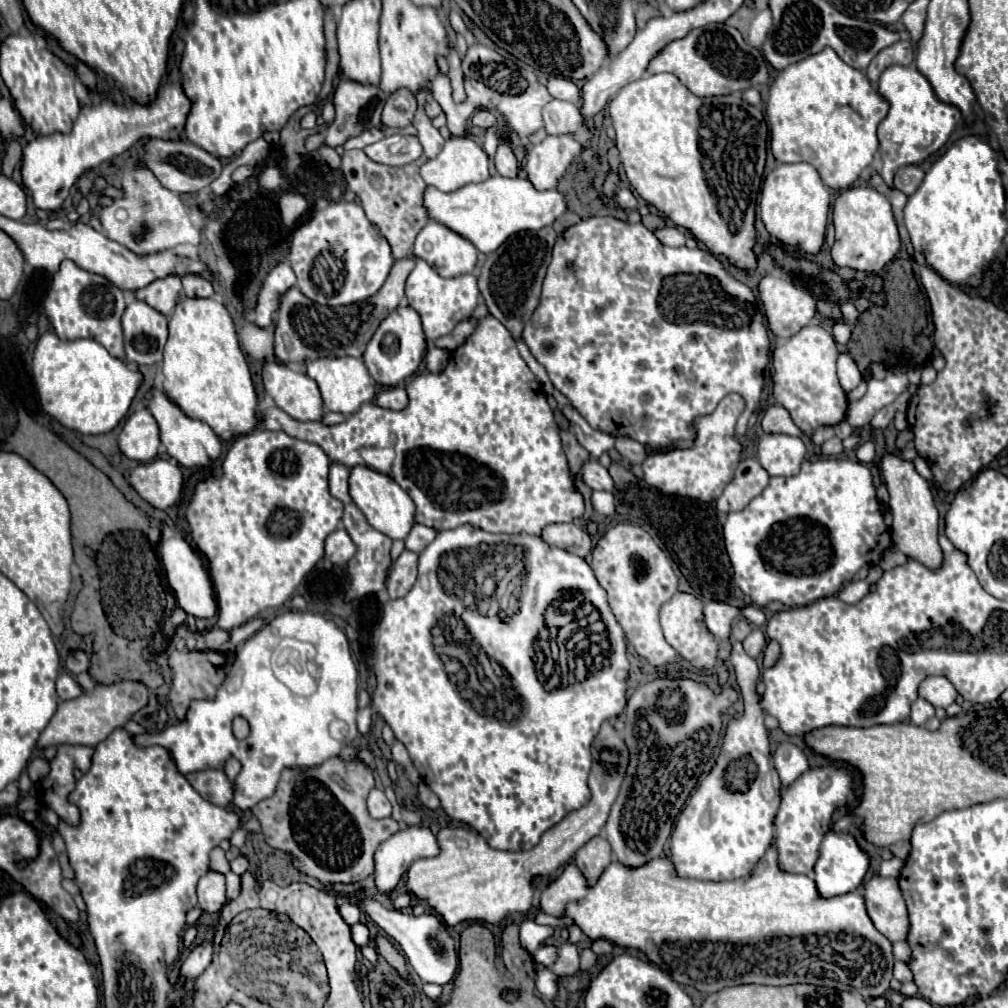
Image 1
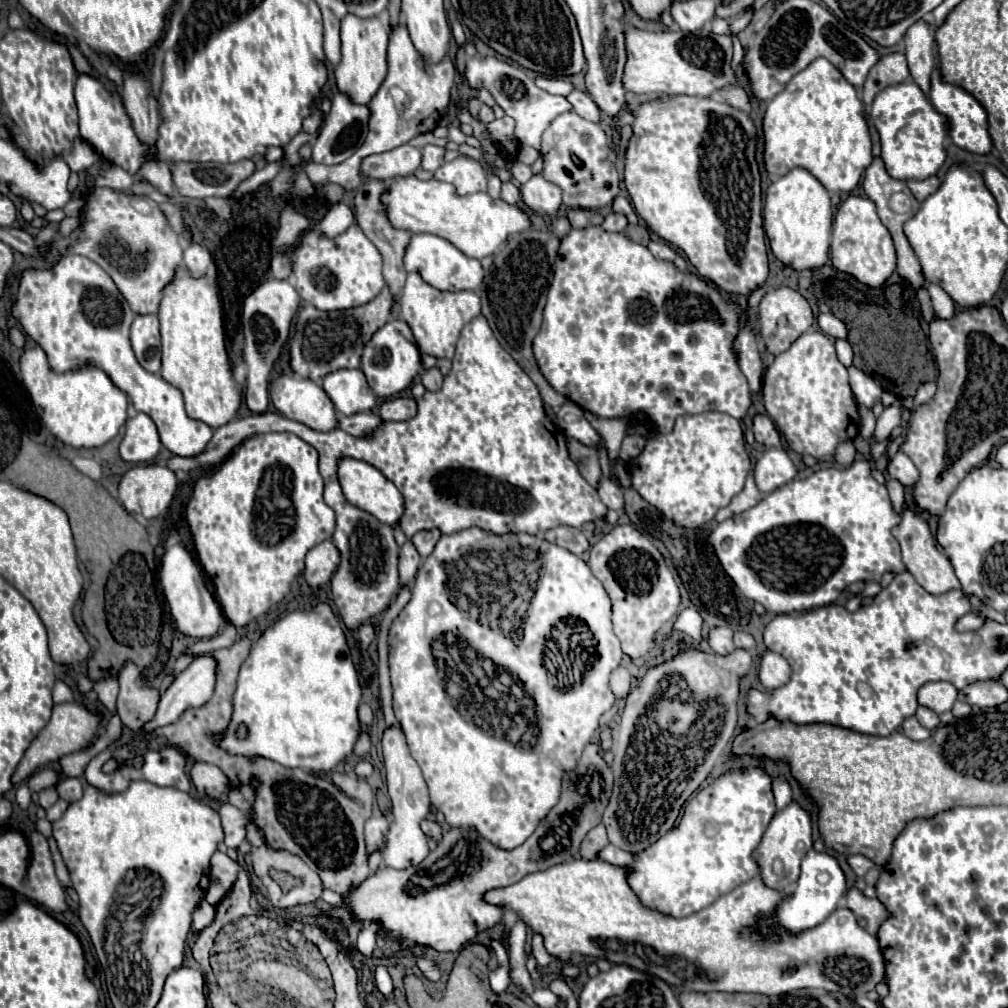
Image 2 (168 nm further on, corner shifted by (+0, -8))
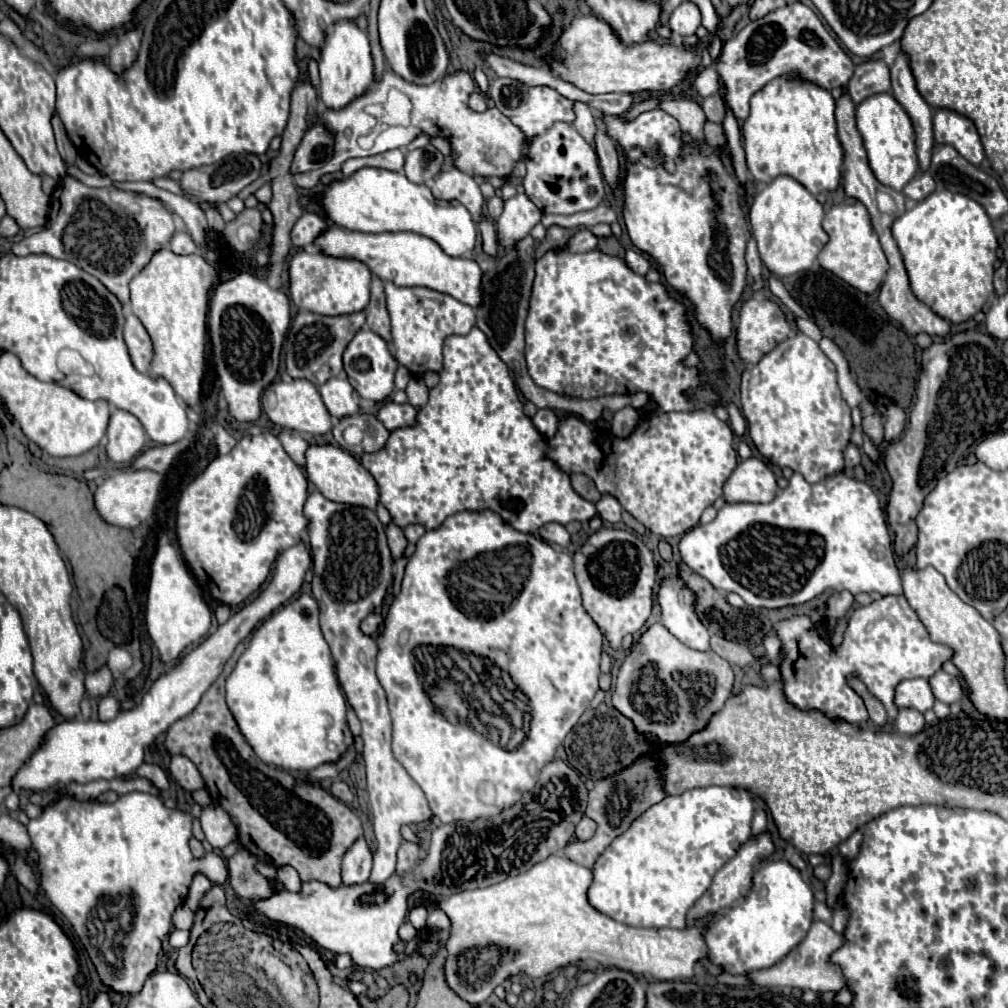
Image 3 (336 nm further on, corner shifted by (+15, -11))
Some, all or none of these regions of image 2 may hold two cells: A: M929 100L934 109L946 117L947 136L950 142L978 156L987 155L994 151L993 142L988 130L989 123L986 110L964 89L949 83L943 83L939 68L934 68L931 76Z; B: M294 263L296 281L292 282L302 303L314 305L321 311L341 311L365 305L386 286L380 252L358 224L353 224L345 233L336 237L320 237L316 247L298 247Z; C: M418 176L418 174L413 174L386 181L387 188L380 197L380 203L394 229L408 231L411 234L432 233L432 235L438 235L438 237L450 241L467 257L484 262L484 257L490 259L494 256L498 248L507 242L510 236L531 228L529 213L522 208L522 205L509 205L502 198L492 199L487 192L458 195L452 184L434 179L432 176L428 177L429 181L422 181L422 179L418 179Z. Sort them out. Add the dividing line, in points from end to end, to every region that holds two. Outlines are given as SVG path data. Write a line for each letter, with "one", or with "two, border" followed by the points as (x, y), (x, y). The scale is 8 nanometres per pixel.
A: one
B: one
C: one

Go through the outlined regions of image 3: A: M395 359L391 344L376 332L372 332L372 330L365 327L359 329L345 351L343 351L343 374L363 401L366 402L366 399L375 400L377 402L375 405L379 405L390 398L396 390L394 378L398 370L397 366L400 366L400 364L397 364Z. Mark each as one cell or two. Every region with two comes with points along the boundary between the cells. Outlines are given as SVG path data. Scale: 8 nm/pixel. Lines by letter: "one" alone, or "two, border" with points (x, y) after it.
A: one

